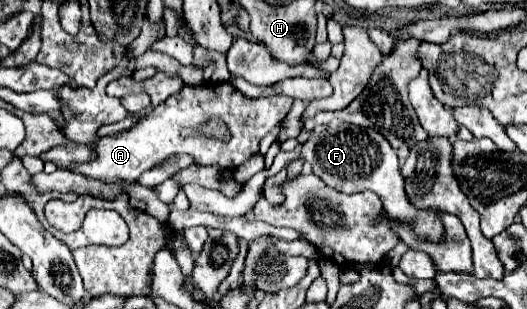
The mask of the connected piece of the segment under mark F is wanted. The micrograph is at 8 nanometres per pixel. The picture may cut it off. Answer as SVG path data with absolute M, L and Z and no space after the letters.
M341 123L335 131L325 131L321 135L311 135L301 145L301 157L311 165L311 171L321 177L321 181L341 193L357 193L357 191L373 191L383 201L385 211L405 223L413 223L417 235L427 239L441 239L441 221L439 213L431 209L415 209L409 201L405 201L403 179L399 173L399 161L395 149L389 141L373 129L361 129L349 123Z

